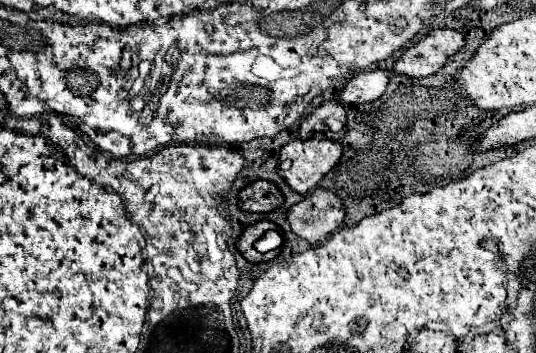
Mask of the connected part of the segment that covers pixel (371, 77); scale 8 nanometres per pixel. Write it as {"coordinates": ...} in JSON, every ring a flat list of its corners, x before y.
{"coordinates":[[370,71,370,73,358,73,352,81,344,85,344,91,340,93,340,103,370,103,374,99,380,99,392,79,392,71]]}

